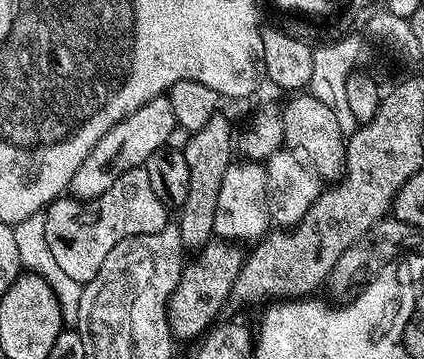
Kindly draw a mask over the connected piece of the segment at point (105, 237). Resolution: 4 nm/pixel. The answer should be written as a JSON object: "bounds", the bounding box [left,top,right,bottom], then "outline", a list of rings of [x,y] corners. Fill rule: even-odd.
{"bounds":[43,166,171,285],"outline":[[[145,166],[127,169],[127,173],[123,173],[123,177],[119,177],[119,181],[115,181],[115,185],[111,185],[111,189],[97,199],[81,202],[72,197],[54,199],[44,208],[43,214],[48,248],[56,264],[68,277],[82,285],[91,282],[95,273],[99,273],[107,253],[111,253],[119,241],[136,235],[159,233],[171,223],[170,208],[155,197],[155,189],[151,189],[151,177],[147,177]]]}

